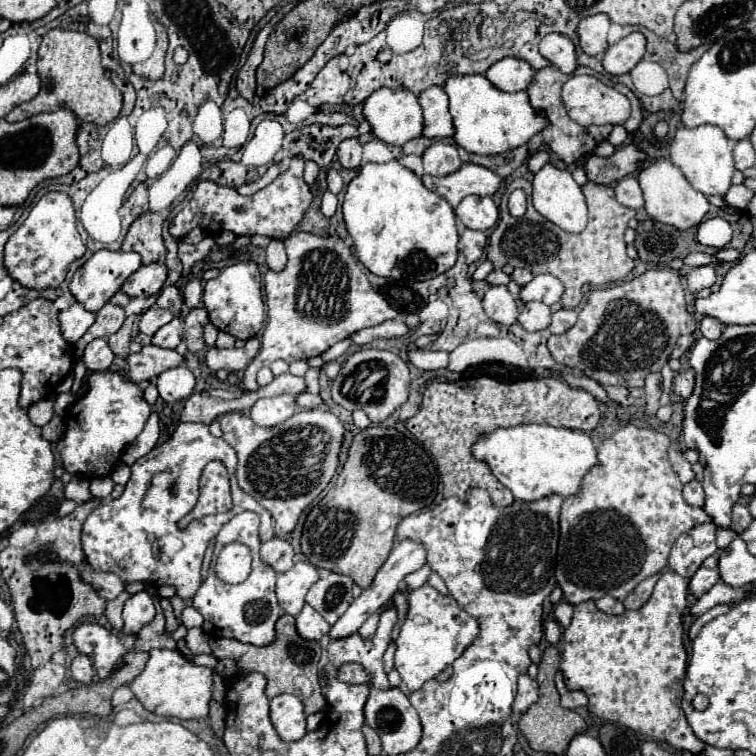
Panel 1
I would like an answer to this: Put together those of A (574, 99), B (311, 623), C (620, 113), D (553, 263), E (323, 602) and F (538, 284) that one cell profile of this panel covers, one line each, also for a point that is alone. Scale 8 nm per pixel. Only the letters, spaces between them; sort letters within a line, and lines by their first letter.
A C
B
D
E
F

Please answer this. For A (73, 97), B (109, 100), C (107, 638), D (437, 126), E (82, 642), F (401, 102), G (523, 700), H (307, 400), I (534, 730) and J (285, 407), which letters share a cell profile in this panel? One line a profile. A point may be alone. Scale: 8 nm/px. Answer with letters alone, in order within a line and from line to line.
A B
C E
D
F
G
H
I
J

